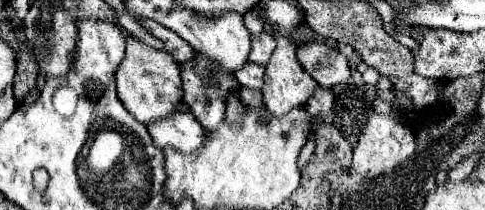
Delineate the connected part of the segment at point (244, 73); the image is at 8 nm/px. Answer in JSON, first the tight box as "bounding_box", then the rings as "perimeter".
{"bounding_box":[234,63,264,91],"perimeter":[[[246,63],[242,69],[234,71],[234,77],[240,83],[240,87],[258,89],[258,91],[264,87],[264,67],[262,65]]]}

